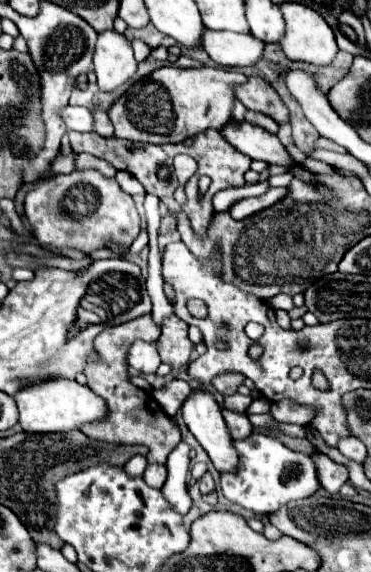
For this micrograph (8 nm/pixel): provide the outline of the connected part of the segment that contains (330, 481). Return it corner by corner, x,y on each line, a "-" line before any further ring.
313,453
313,461
317,461
317,479
321,481
321,487
331,495
339,493
341,485
347,483
347,467
331,461
321,453

